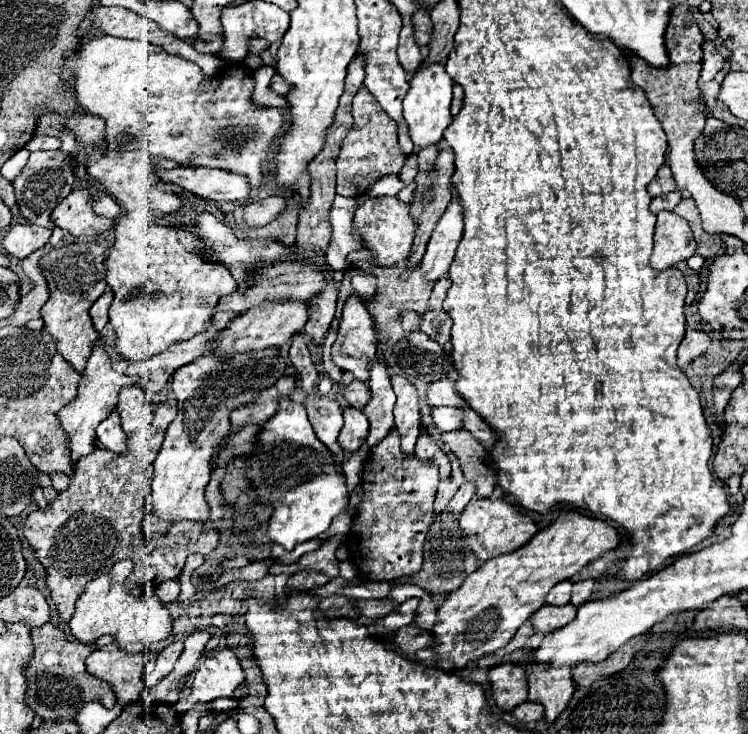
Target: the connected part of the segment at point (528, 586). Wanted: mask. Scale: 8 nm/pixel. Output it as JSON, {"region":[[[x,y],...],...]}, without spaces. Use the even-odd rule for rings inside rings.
{"region":[[[560,511],[558,517],[528,543],[514,553],[488,559],[448,595],[438,609],[438,623],[432,629],[438,637],[436,655],[440,659],[452,657],[454,669],[462,669],[470,661],[504,647],[516,635],[518,627],[544,605],[548,591],[556,583],[570,579],[590,561],[616,549],[620,541],[622,535],[608,521],[578,511]]]}

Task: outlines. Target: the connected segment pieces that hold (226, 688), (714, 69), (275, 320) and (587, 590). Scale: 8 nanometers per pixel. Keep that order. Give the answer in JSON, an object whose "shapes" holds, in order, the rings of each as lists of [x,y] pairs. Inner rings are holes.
{"shapes":[[[[230,647],[214,649],[212,653],[200,659],[194,671],[192,693],[175,703],[173,709],[182,716],[198,701],[208,703],[218,697],[232,697],[234,689],[240,683],[244,683],[244,671],[234,651]]],[[[706,39],[704,43],[702,43],[702,53],[704,53],[704,57],[702,57],[702,81],[710,81],[710,79],[714,79],[716,77],[716,73],[724,67],[724,63],[726,63],[726,59],[724,59],[724,55],[718,51],[718,47],[714,45],[714,41],[712,39]]],[[[264,301],[260,307],[248,309],[246,313],[238,315],[220,335],[214,351],[220,357],[232,357],[236,351],[256,351],[266,347],[282,347],[294,333],[304,329],[308,321],[308,303],[304,301]]],[[[586,579],[586,581],[578,581],[578,583],[574,583],[570,603],[572,603],[572,605],[576,605],[576,607],[578,607],[578,605],[582,605],[584,601],[588,601],[588,599],[590,599],[592,589],[594,589],[594,581],[592,581],[592,579]]]]}

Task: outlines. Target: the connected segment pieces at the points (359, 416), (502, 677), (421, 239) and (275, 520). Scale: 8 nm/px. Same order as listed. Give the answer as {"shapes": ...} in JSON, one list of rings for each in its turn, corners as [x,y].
{"shapes":[[[[346,407],[344,409],[344,427],[338,435],[338,443],[344,451],[354,453],[362,441],[368,437],[368,419],[360,409]]],[[[500,663],[488,671],[488,679],[494,691],[494,701],[504,711],[512,711],[528,697],[528,683],[524,665]]],[[[442,139],[438,143],[438,149],[440,149],[440,155],[436,159],[436,167],[434,171],[430,173],[418,173],[416,175],[416,189],[414,189],[414,195],[412,195],[412,201],[410,201],[410,215],[414,217],[416,221],[416,237],[414,237],[414,247],[412,247],[412,255],[410,255],[410,265],[418,265],[422,255],[424,255],[424,249],[426,249],[426,241],[436,225],[436,221],[442,217],[448,201],[450,201],[450,177],[454,173],[454,153],[452,149],[446,145],[446,141]]],[[[280,399],[280,407],[272,419],[268,419],[260,433],[258,449],[248,457],[248,479],[258,495],[258,501],[274,507],[270,517],[270,539],[292,551],[296,543],[318,537],[330,527],[330,521],[344,513],[348,507],[346,475],[338,471],[334,455],[316,437],[304,405]]]]}

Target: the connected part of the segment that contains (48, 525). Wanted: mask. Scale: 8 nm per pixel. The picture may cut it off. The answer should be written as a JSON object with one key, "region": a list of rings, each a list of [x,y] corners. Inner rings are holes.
{"region":[[[158,403],[154,411],[156,417],[162,419],[154,419],[150,431],[136,431],[134,435],[128,435],[124,453],[114,453],[96,443],[90,455],[76,461],[68,489],[62,491],[46,511],[30,513],[24,523],[24,537],[48,571],[46,585],[62,621],[70,621],[84,585],[98,575],[108,573],[116,561],[134,561],[136,569],[128,581],[128,587],[136,595],[150,595],[156,591],[160,581],[180,577],[190,553],[208,555],[220,541],[220,533],[216,529],[204,529],[204,523],[200,521],[180,519],[172,523],[172,533],[158,535],[152,543],[144,539],[142,517],[146,513],[146,505],[150,503],[148,481],[154,473],[152,461],[156,461],[164,433],[176,417],[176,405]],[[140,577],[144,587],[136,583]]]}

